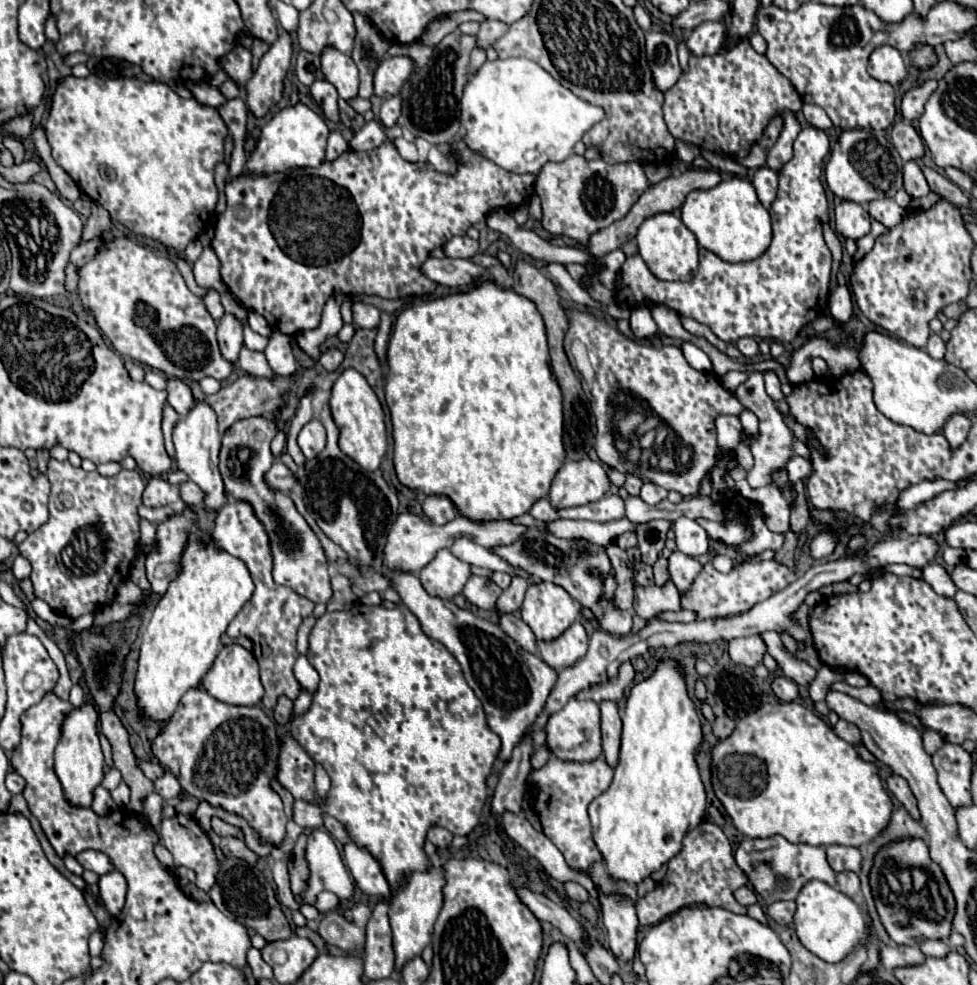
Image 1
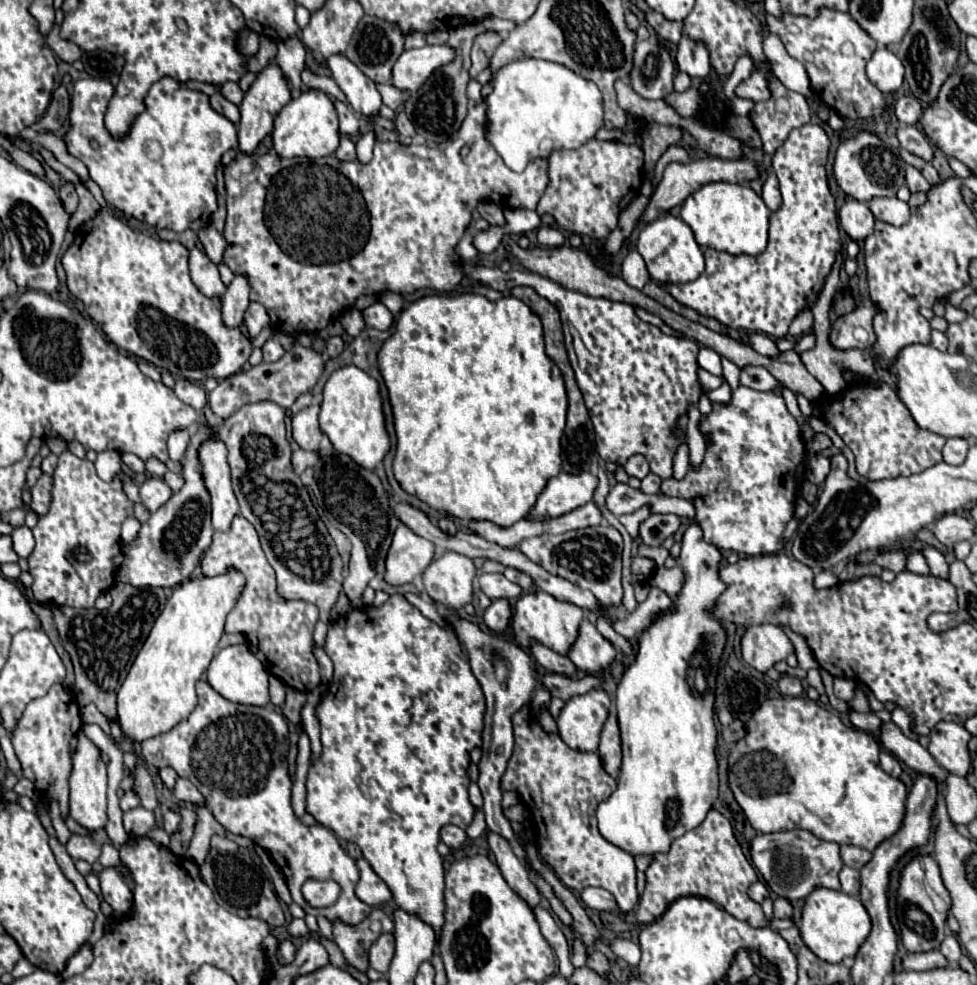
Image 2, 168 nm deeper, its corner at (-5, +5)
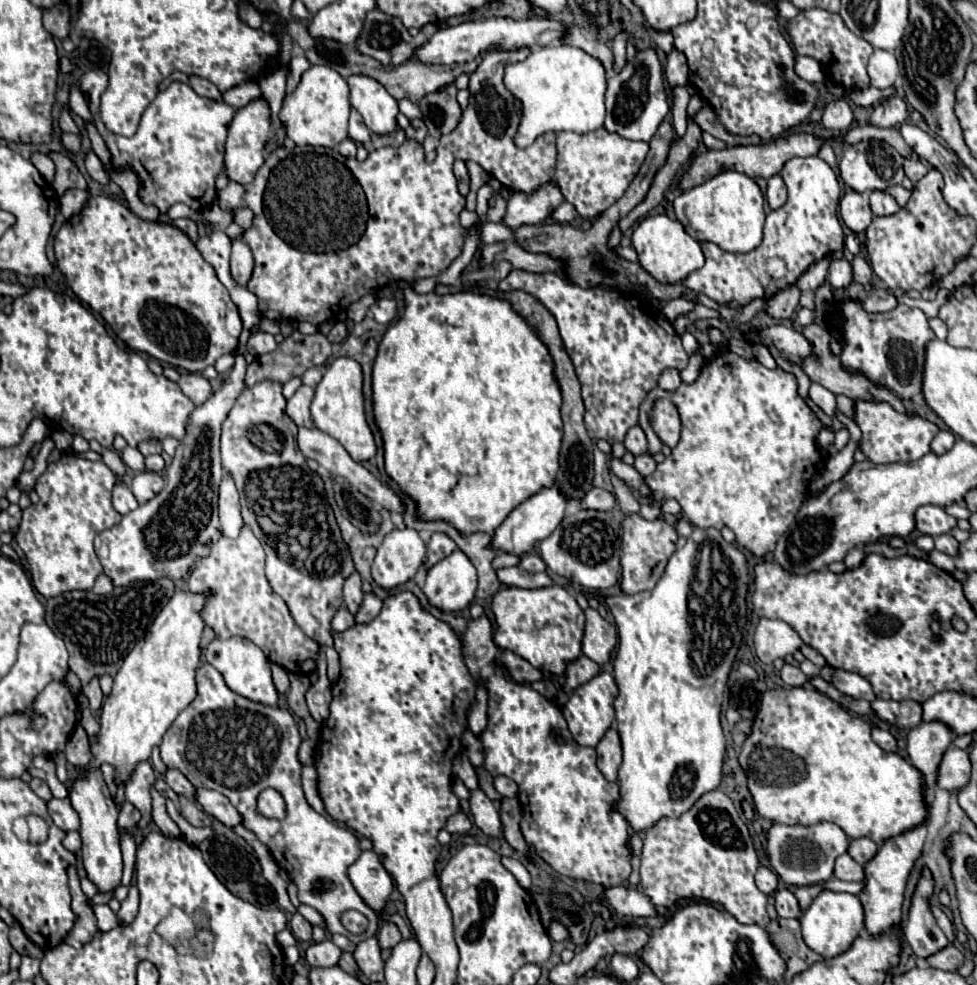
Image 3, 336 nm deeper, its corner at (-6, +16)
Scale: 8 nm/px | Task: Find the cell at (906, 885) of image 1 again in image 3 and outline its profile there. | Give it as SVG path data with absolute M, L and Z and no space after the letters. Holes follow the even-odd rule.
M923 868L921 878L919 878L913 898L911 898L907 924L903 928L905 940L911 944L915 956L919 956L919 958L927 958L933 952L937 952L949 944L931 912L933 892L935 892L933 874L929 868Z

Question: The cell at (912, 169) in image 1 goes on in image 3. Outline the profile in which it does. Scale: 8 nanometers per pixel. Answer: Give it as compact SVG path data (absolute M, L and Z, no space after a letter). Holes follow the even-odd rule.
M905 160L903 162L903 168L905 168L905 176L913 182L913 184L917 184L925 174L927 174L927 166L923 164L923 162L919 162L919 160Z

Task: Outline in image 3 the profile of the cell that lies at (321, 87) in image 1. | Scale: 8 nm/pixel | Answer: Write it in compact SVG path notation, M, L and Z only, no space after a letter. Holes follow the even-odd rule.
M351 108L351 116L349 116L349 138L355 142L361 142L363 146L371 146L371 132L367 132L367 126L363 124L363 118L359 116L359 112L355 112L355 108Z

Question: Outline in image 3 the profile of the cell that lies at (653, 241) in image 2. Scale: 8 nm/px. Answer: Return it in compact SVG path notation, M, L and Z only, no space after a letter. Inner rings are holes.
M667 214L647 216L633 232L633 248L639 254L639 264L659 282L673 284L683 282L687 274L703 266L703 252L695 238L691 238L679 220L669 218Z

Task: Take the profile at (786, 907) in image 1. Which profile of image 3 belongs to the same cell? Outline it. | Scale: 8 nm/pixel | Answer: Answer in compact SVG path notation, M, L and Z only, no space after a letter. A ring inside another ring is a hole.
M779 888L775 892L775 908L777 908L777 914L783 918L799 918L797 898L787 888Z

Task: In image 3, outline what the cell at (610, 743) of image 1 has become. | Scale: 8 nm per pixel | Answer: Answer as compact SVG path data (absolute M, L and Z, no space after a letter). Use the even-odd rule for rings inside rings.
M613 726L605 732L601 742L597 744L597 754L599 754L597 766L603 772L603 776L607 780L617 780L617 770L621 766L621 740Z

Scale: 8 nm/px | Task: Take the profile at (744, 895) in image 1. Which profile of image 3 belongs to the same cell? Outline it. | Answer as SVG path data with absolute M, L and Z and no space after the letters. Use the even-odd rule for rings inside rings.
M759 866L757 874L755 874L755 884L757 884L757 888L759 888L763 894L771 894L771 892L775 892L779 880L777 880L775 872L771 872L771 870L765 868L765 866Z

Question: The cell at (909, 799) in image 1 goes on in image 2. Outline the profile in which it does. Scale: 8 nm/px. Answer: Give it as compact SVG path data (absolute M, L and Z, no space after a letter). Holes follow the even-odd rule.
M882 751L882 753L880 753L880 767L882 767L888 775L892 775L892 777L900 777L900 773L902 773L902 767L900 767L898 759L896 759L892 753L888 753L888 751Z

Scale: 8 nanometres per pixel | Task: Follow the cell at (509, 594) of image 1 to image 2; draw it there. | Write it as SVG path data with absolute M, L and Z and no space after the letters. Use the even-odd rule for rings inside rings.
M498 599L498 601L494 601L494 603L484 611L482 625L484 625L488 631L500 635L500 633L504 633L504 629L508 627L510 617L512 617L512 607L510 607L510 603L508 603L506 599Z

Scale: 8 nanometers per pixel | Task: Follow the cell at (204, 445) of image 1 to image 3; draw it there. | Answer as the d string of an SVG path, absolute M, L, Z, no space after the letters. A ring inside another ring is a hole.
M223 472L221 488L219 488L219 520L223 534L229 538L239 536L243 520L241 520L241 510L239 510L239 494L235 488L235 482L227 472Z

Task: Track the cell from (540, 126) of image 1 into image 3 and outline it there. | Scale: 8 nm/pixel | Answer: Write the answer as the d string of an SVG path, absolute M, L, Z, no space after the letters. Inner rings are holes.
M573 46L533 48L523 62L509 64L503 76L505 88L523 104L515 146L527 148L545 132L577 132L587 134L605 122L605 70L599 60Z

